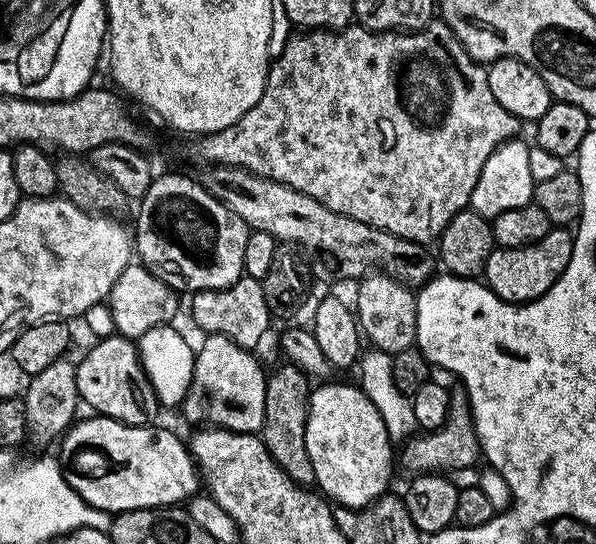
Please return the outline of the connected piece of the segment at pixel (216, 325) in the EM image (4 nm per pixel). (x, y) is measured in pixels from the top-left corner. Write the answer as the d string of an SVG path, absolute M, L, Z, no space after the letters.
M246 274L240 276L237 282L233 282L227 288L196 292L190 299L191 316L195 319L196 326L200 328L200 333L224 336L237 342L237 346L248 350L258 349L257 346L262 342L267 327L273 323L271 311L265 302L262 280L255 280Z

